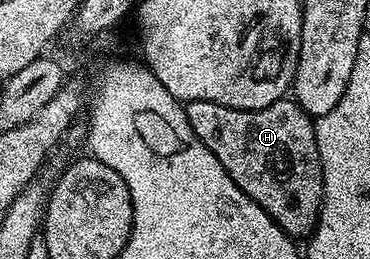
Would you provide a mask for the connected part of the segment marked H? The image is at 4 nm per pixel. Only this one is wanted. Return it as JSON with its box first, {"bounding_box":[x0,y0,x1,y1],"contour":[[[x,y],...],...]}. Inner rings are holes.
{"bounding_box":[185,98,322,238],"contour":[[[293,98],[260,110],[240,110],[207,100],[185,105],[188,126],[224,166],[224,170],[292,238],[309,237],[322,209],[322,167],[316,150],[314,120]]]}

